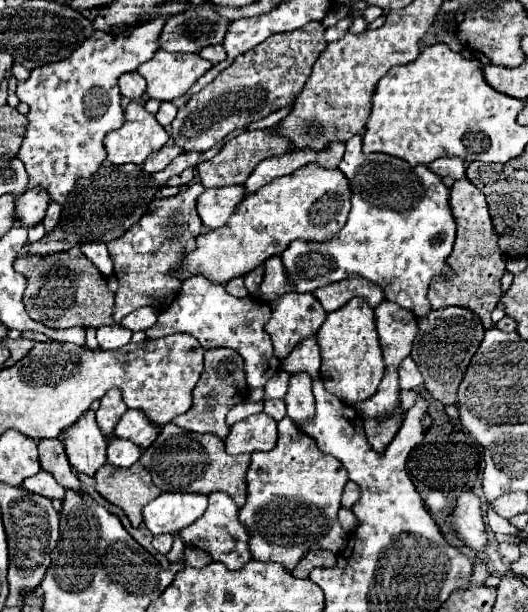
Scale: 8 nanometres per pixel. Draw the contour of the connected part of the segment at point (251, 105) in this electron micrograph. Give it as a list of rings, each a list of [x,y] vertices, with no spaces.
[[[314,20],[298,30],[278,32],[254,46],[250,52],[238,56],[226,70],[222,70],[206,88],[194,94],[190,102],[178,110],[174,122],[170,124],[170,136],[174,144],[184,152],[206,152],[230,132],[262,120],[284,106],[292,106],[296,96],[302,92],[316,58],[328,46],[324,30],[324,24]]]

